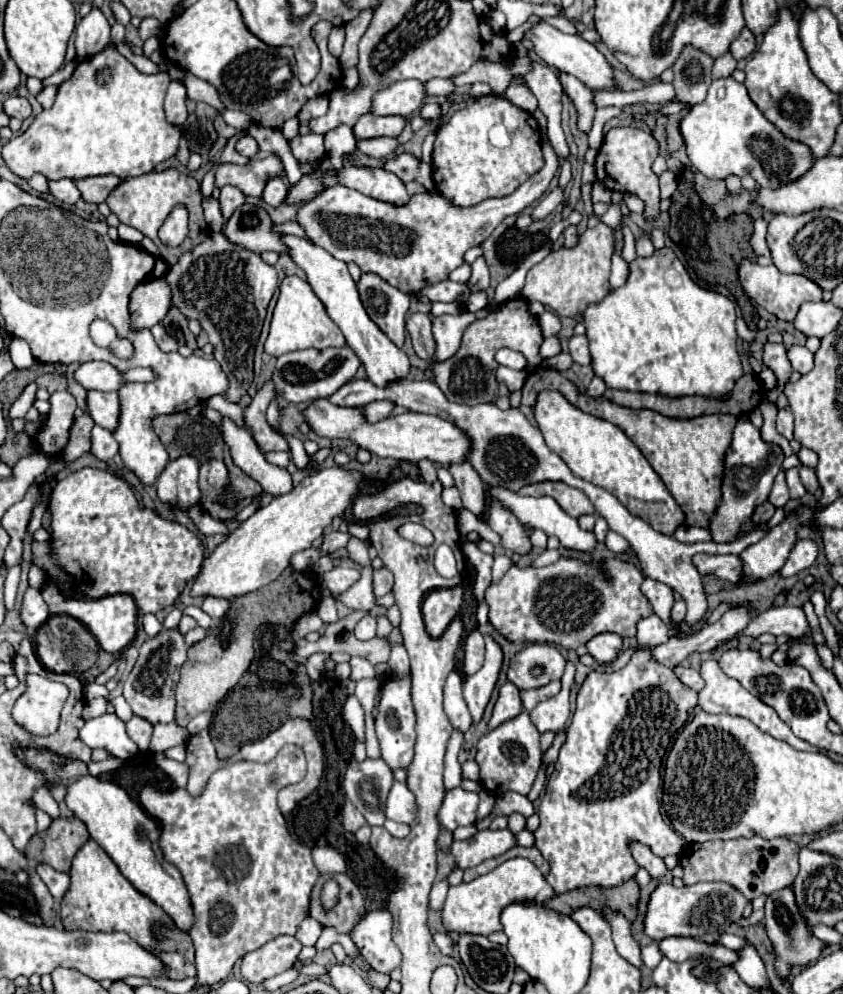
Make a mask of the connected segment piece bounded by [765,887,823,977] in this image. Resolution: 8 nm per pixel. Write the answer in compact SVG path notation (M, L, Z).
M779 889L773 895L769 895L771 901L767 901L765 905L765 925L767 925L767 935L773 943L773 953L775 953L775 969L781 977L787 977L793 965L807 965L811 961L815 961L821 951L823 951L823 941L819 941L817 937L811 935L811 929L805 925L805 921L801 919L801 913L795 905L795 897L793 891L787 889Z

